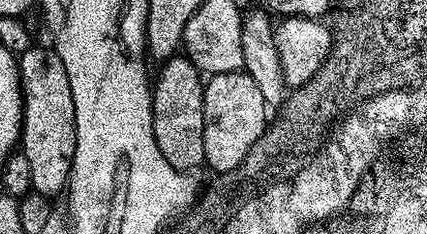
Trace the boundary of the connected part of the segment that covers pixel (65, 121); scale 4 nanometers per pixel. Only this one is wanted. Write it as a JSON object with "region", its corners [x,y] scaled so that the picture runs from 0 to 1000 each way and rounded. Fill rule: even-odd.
{"region":[[[73,201],[42,244],[42,316],[52,359],[52,581],[47,650],[66,679],[66,731],[75,731],[70,803],[98,842],[126,842],[157,803],[164,769],[164,684],[173,671],[173,462],[169,457],[169,372],[159,372],[159,312],[141,235],[124,205]]]}

